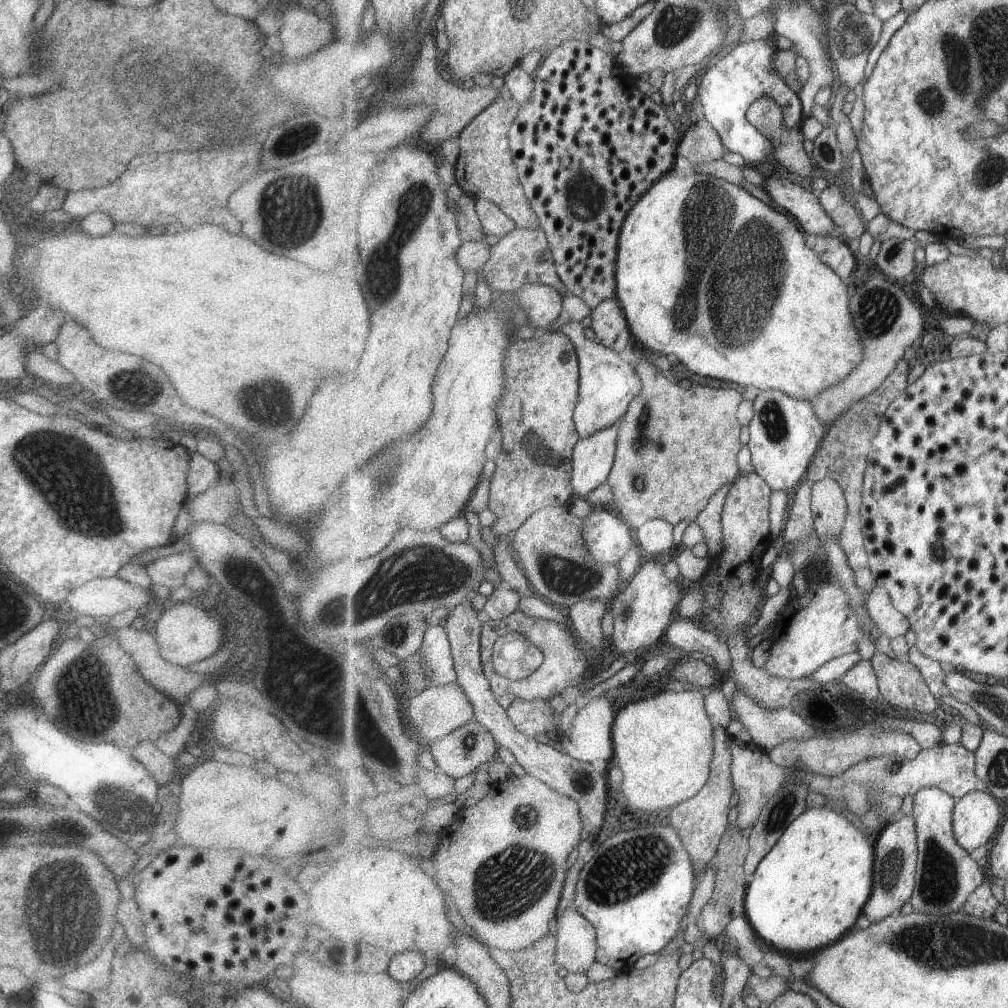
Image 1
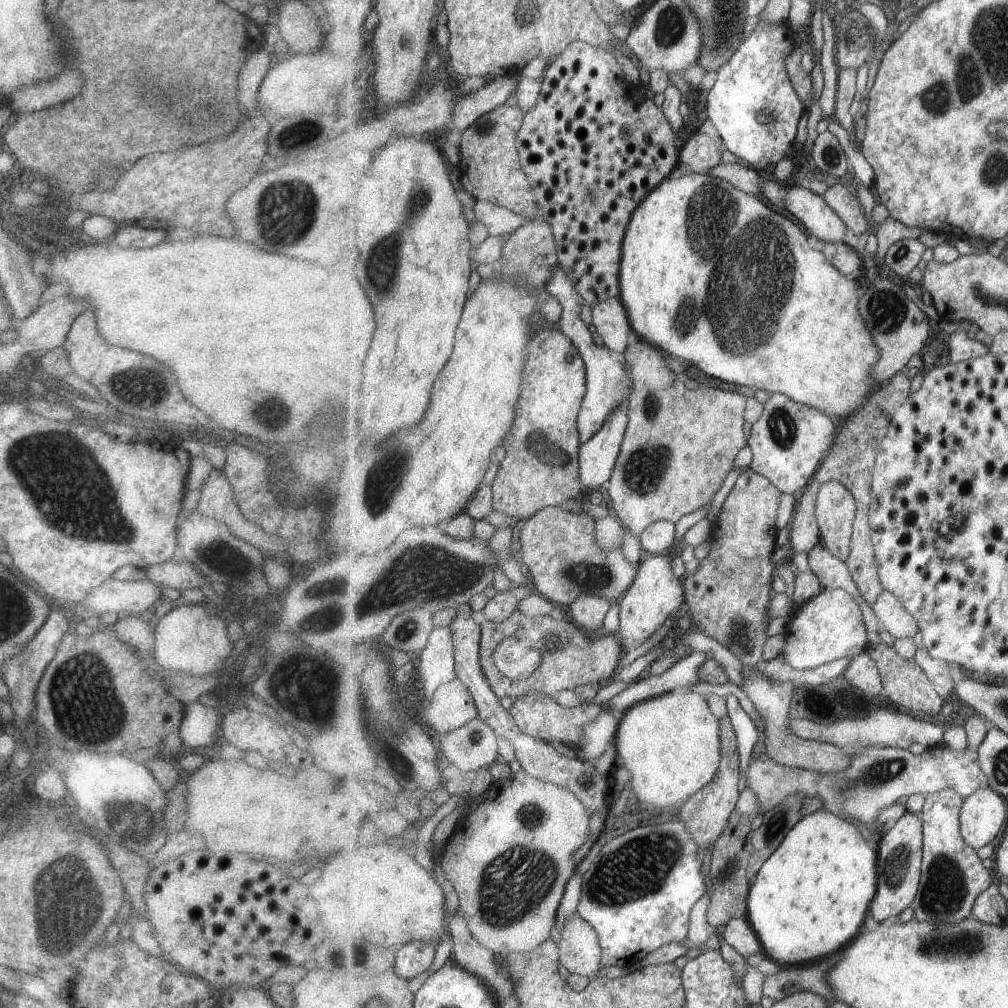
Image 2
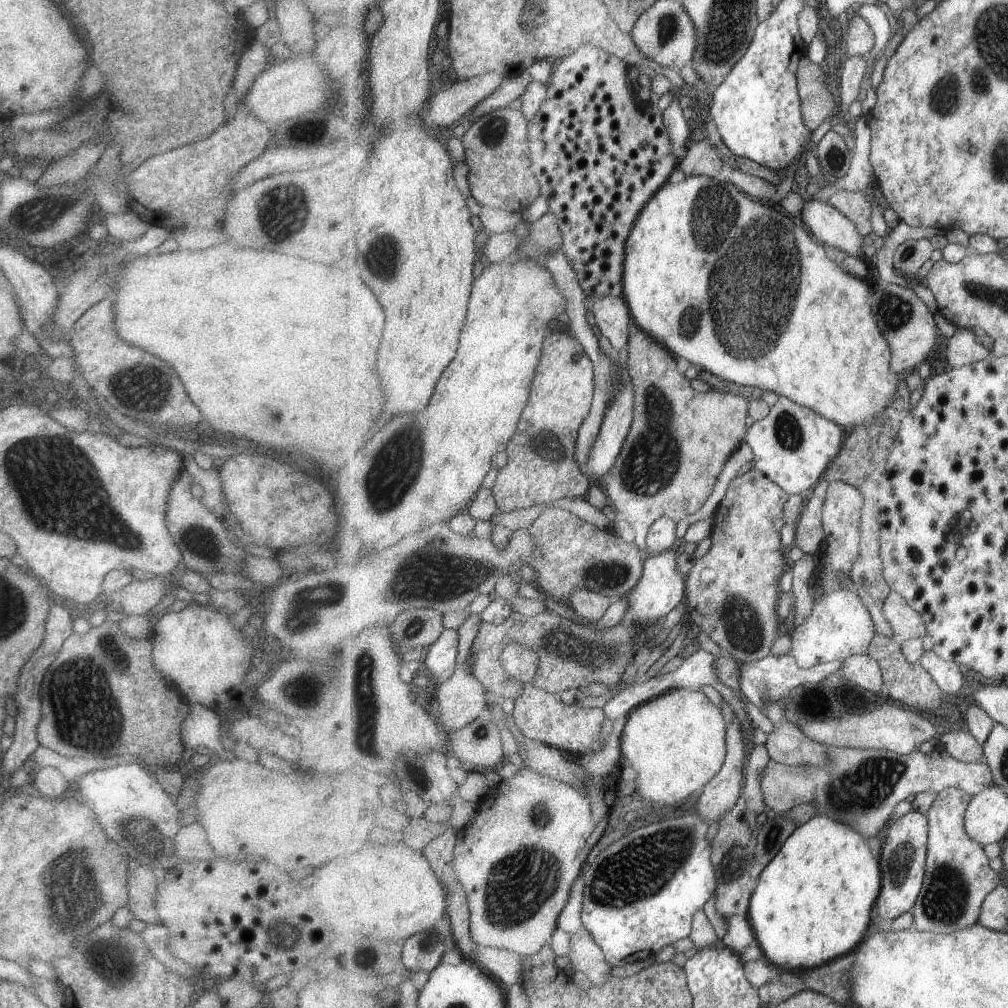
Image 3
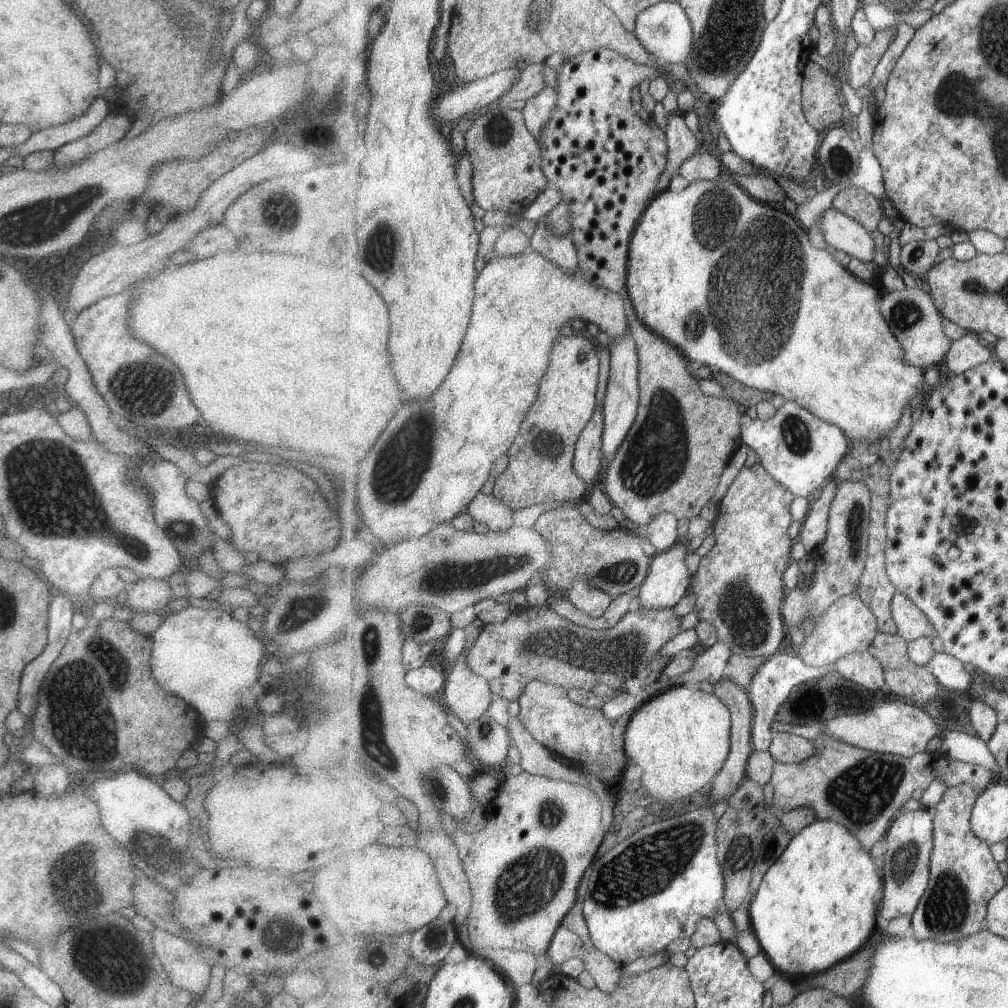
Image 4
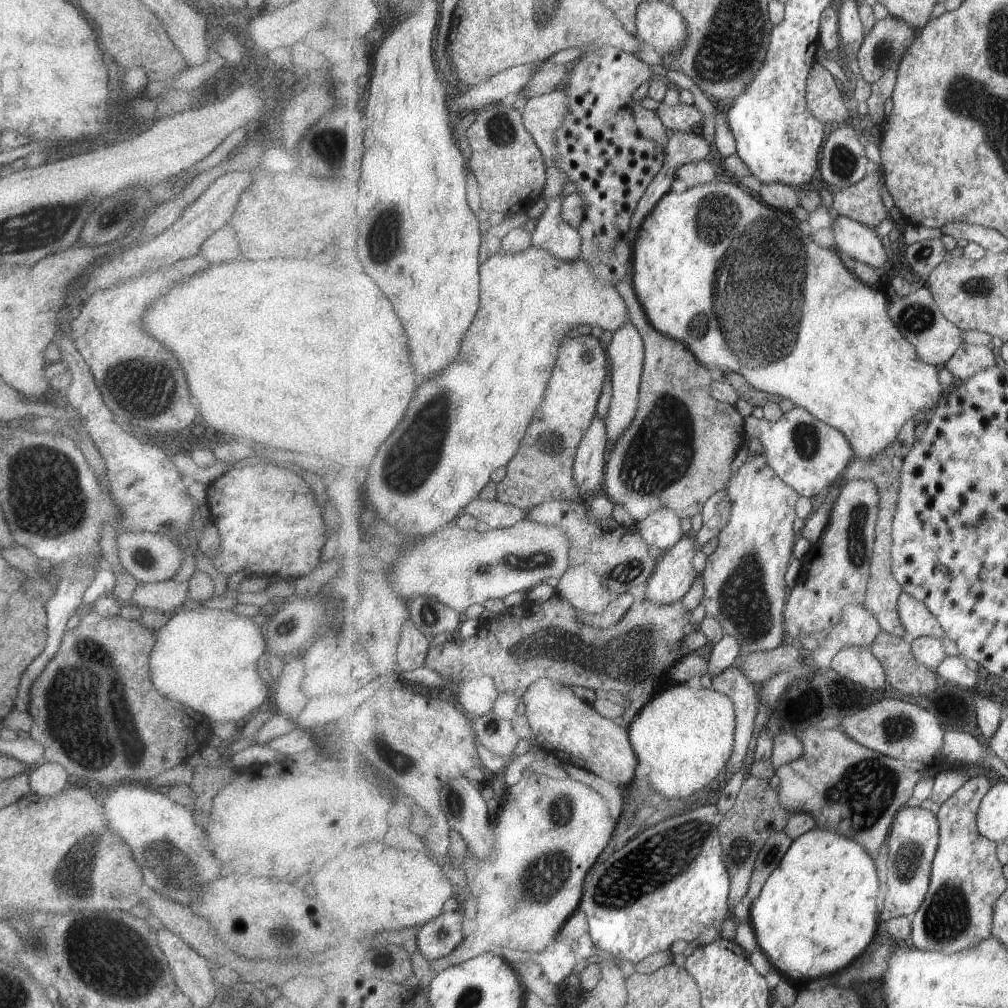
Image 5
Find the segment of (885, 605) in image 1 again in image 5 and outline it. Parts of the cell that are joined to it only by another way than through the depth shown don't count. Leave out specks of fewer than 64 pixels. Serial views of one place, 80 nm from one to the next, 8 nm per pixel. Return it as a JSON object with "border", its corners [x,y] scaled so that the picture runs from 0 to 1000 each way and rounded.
{"border":[[[902,588],[893,591],[891,602],[893,612],[902,635],[922,630],[933,634],[940,633],[939,626],[922,602]]]}

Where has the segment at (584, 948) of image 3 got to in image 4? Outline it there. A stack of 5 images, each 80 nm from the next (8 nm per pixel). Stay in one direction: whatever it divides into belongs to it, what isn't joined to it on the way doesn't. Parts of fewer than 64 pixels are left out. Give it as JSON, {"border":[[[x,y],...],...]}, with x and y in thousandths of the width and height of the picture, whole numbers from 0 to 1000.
{"border":[[[592,940],[580,945],[578,951],[581,952],[580,961],[584,961],[590,969],[590,980],[602,986],[608,986],[618,967],[617,957],[612,956],[605,948]]]}

